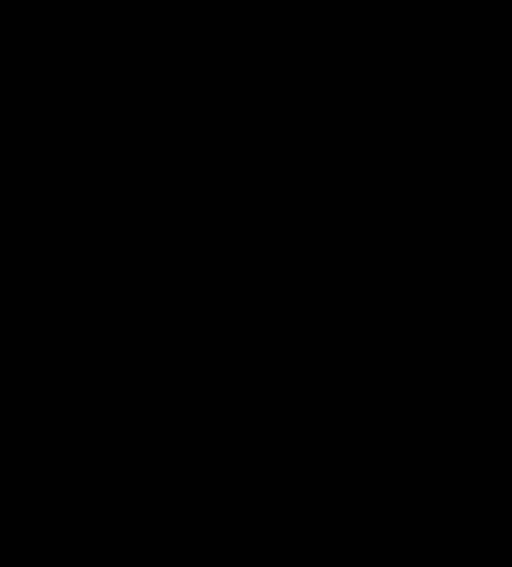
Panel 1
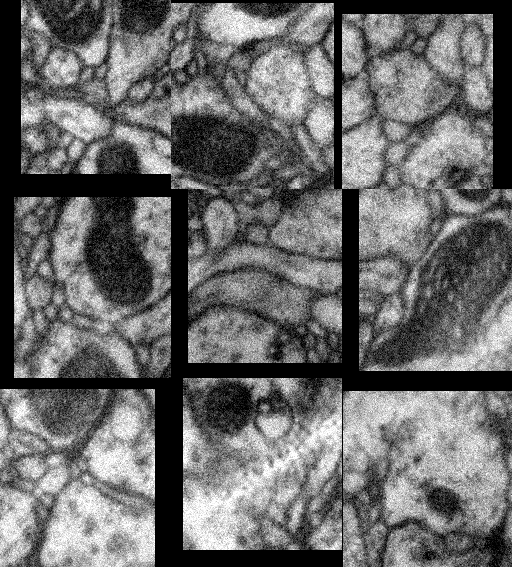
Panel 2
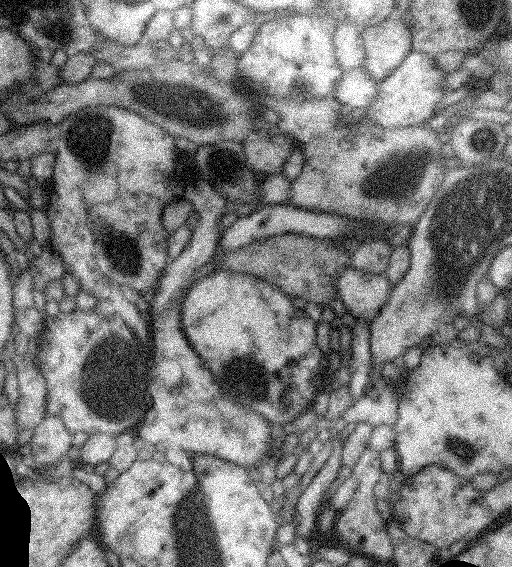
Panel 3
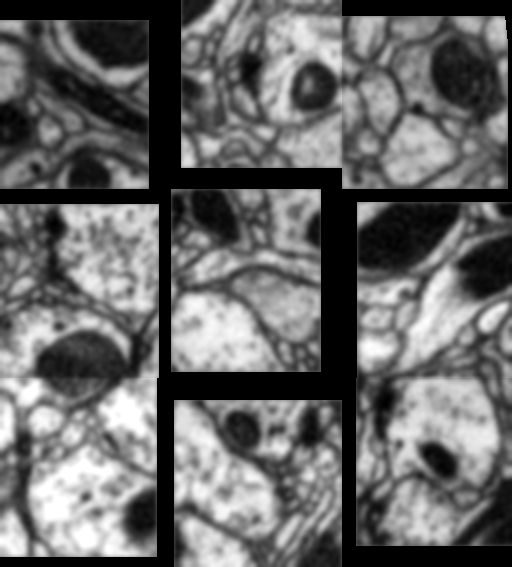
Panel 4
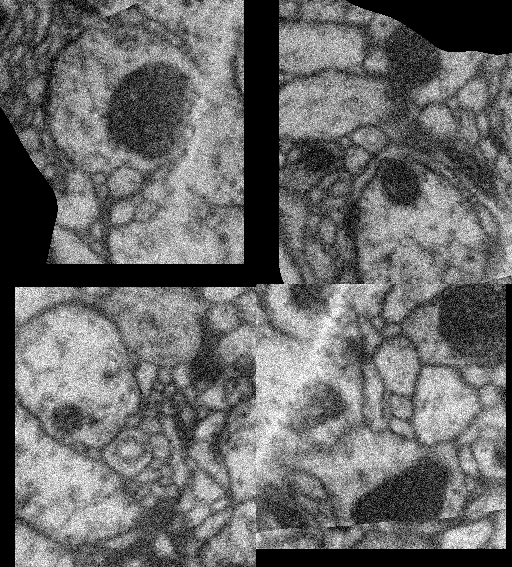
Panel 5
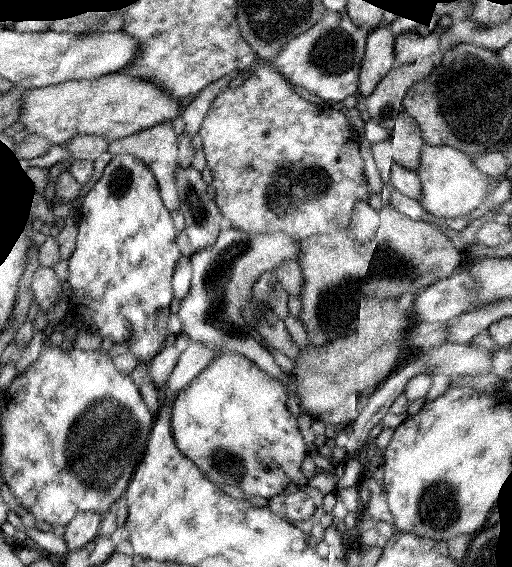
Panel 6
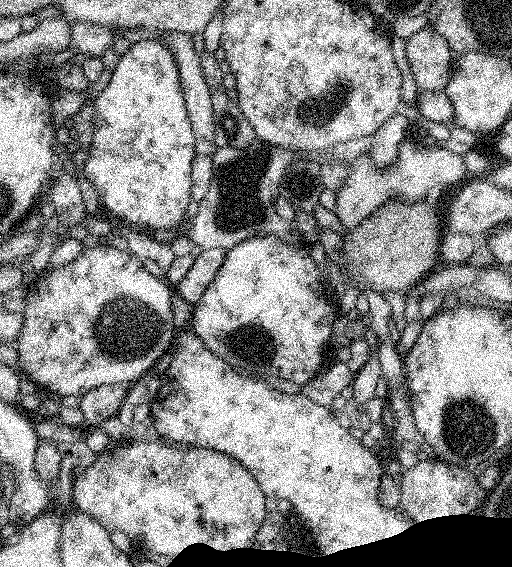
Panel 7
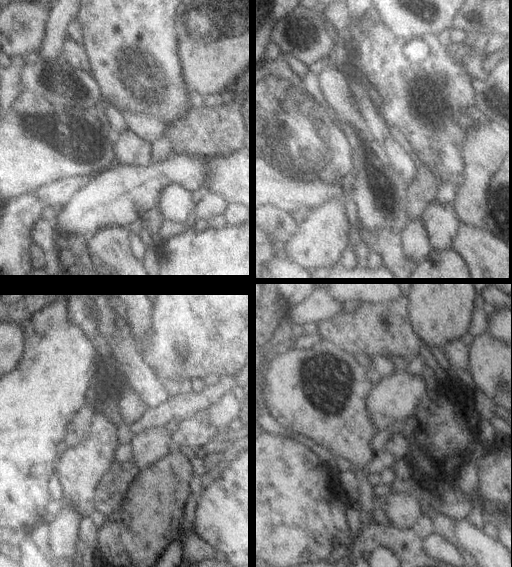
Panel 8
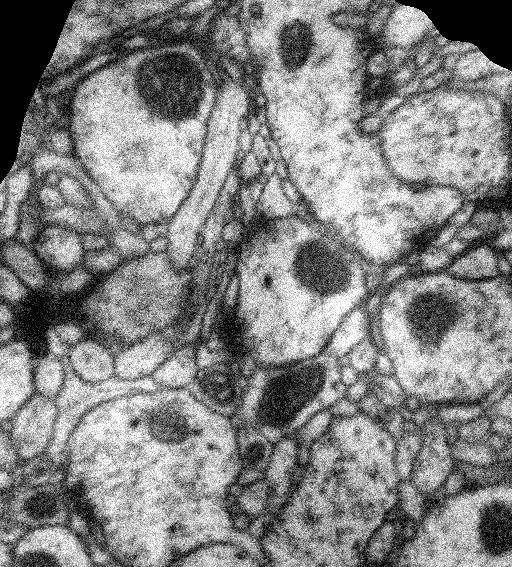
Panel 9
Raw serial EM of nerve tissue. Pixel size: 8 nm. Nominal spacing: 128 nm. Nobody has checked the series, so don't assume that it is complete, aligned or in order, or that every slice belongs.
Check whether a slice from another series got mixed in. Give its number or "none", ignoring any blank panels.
8

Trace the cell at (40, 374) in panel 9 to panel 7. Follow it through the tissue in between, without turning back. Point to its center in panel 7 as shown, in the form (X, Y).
(435, 106)

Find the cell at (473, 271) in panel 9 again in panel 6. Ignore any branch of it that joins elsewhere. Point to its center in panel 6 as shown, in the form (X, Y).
(83, 530)

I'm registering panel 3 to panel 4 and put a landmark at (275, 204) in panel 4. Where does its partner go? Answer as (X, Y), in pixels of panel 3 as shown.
(307, 168)

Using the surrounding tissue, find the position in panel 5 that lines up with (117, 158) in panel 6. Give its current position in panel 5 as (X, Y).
(392, 150)

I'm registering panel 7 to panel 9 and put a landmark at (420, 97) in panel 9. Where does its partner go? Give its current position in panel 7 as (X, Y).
(250, 526)

